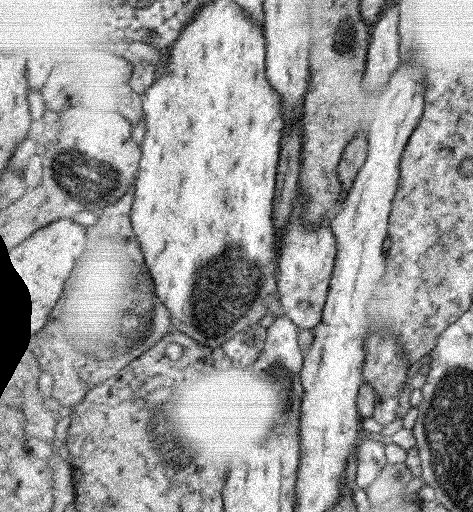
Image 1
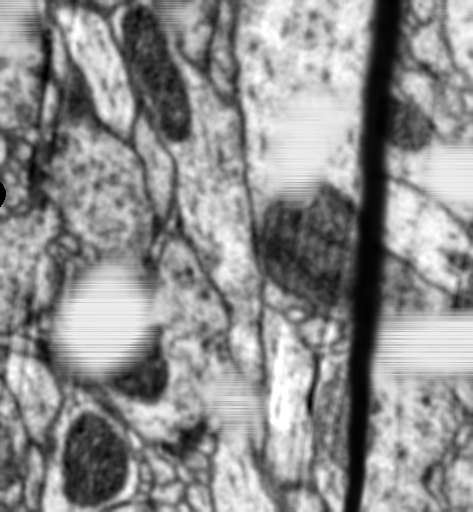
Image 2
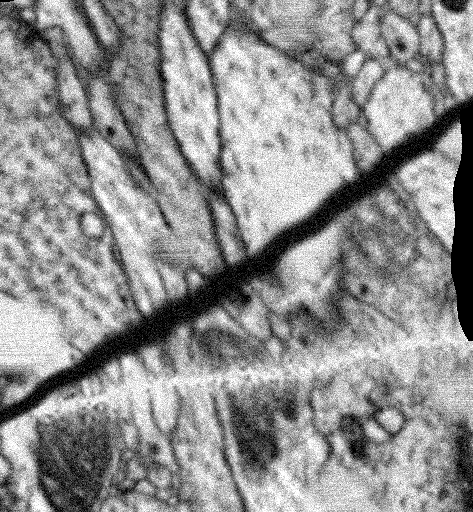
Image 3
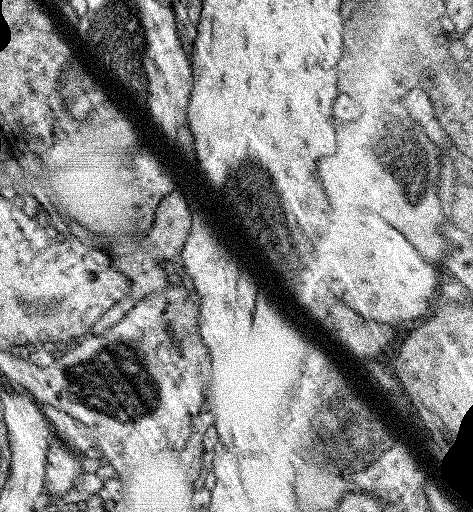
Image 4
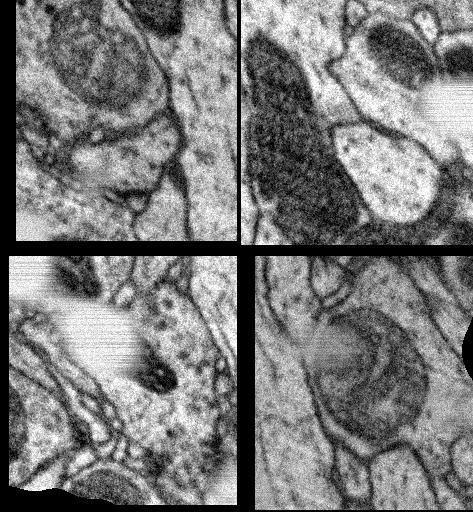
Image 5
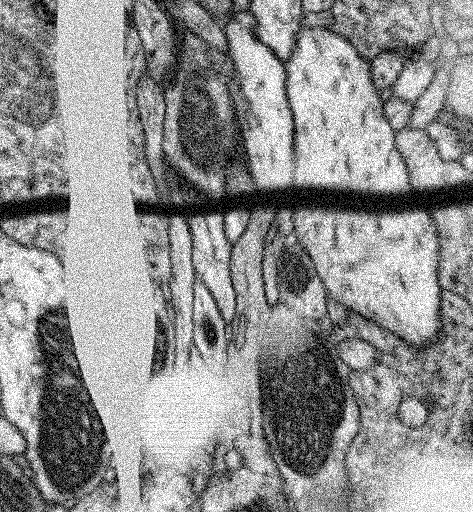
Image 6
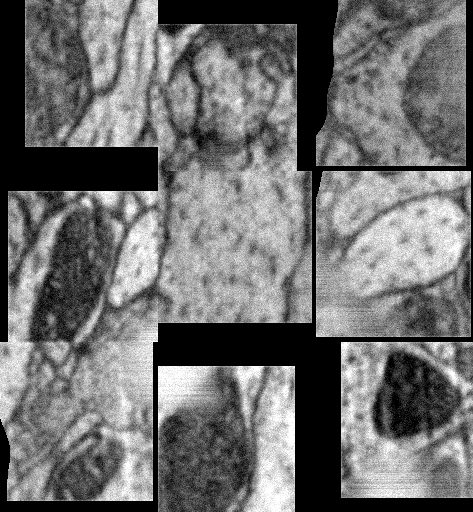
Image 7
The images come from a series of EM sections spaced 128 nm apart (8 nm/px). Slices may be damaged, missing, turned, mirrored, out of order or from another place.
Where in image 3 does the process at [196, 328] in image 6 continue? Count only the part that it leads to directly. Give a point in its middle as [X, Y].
[164, 408]

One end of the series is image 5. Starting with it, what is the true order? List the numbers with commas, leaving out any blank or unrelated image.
5, 4, 7, 2, 1, 3, 6

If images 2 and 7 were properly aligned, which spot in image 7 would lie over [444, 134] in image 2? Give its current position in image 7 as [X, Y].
[38, 491]

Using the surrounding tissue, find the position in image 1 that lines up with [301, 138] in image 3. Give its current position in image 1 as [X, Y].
[188, 148]

